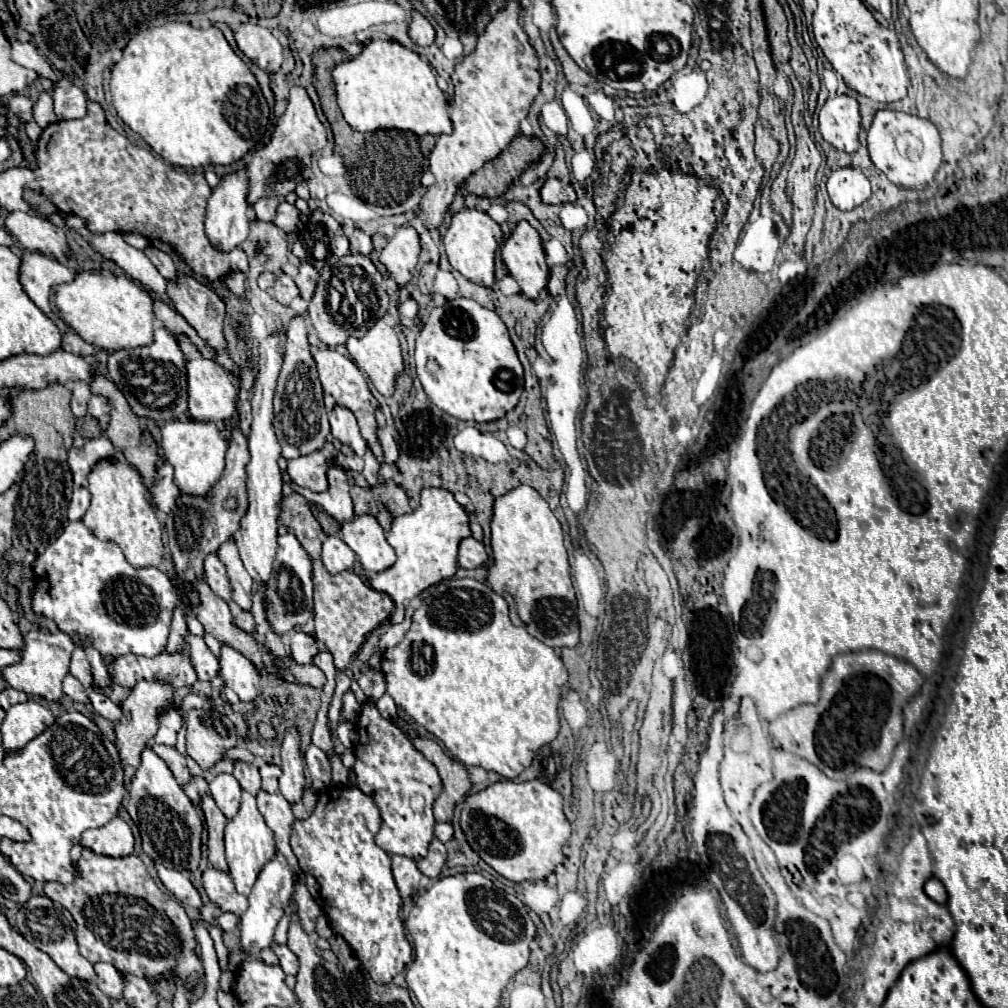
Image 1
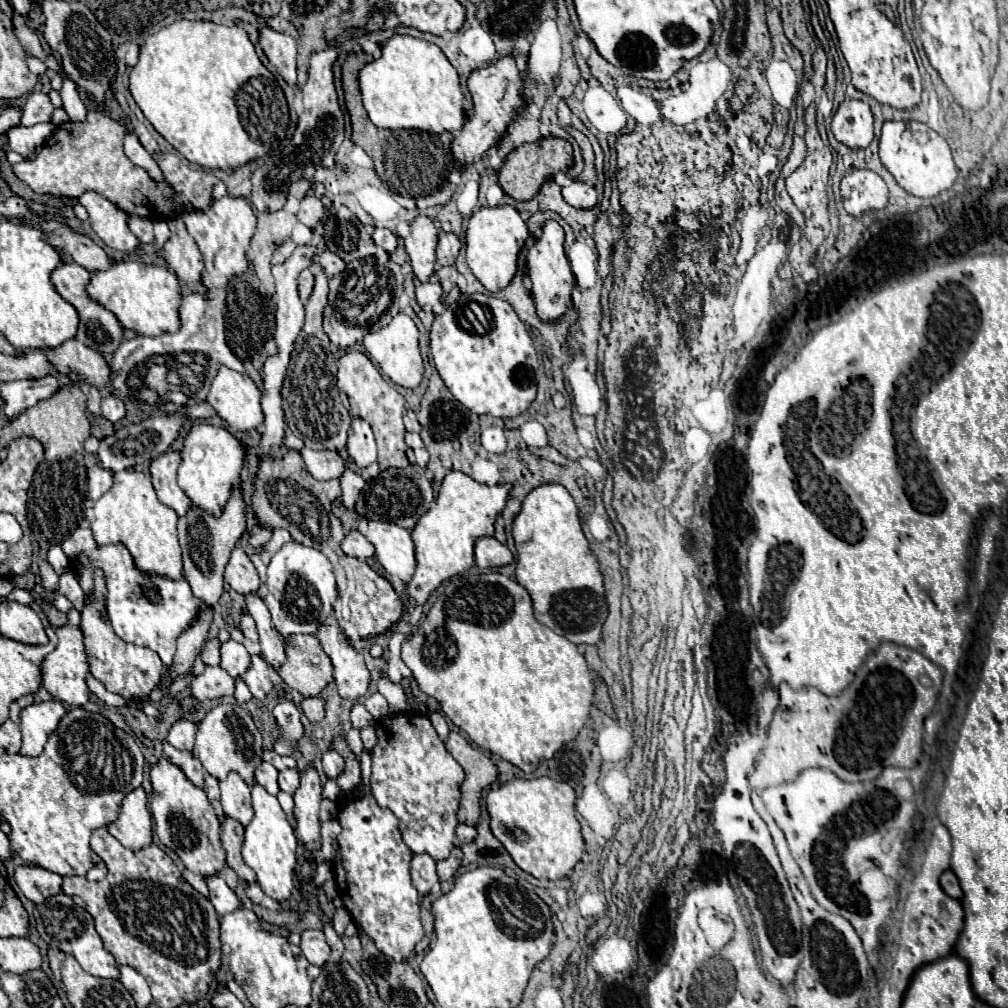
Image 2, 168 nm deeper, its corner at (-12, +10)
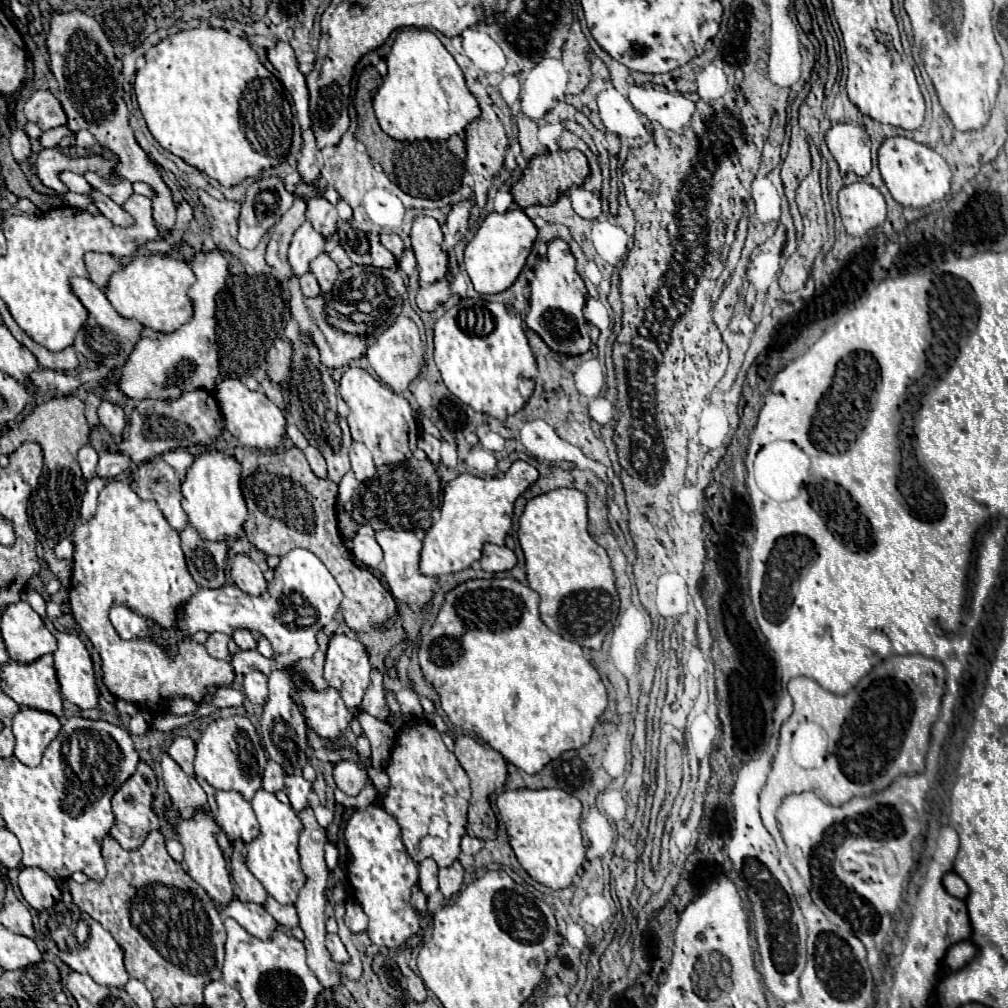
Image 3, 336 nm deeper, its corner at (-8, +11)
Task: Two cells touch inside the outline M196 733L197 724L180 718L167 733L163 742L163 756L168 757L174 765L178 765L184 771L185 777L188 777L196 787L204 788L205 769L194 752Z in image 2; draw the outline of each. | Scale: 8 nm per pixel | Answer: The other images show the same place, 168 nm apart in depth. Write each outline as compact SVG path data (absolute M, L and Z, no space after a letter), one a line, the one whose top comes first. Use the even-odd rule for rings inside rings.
M180 718L172 725L166 740L176 749L195 750L197 724L186 718Z
M167 740L163 742L163 756L168 757L174 765L178 765L184 771L185 777L196 787L205 787L205 769L202 762L198 759L194 751L176 749Z

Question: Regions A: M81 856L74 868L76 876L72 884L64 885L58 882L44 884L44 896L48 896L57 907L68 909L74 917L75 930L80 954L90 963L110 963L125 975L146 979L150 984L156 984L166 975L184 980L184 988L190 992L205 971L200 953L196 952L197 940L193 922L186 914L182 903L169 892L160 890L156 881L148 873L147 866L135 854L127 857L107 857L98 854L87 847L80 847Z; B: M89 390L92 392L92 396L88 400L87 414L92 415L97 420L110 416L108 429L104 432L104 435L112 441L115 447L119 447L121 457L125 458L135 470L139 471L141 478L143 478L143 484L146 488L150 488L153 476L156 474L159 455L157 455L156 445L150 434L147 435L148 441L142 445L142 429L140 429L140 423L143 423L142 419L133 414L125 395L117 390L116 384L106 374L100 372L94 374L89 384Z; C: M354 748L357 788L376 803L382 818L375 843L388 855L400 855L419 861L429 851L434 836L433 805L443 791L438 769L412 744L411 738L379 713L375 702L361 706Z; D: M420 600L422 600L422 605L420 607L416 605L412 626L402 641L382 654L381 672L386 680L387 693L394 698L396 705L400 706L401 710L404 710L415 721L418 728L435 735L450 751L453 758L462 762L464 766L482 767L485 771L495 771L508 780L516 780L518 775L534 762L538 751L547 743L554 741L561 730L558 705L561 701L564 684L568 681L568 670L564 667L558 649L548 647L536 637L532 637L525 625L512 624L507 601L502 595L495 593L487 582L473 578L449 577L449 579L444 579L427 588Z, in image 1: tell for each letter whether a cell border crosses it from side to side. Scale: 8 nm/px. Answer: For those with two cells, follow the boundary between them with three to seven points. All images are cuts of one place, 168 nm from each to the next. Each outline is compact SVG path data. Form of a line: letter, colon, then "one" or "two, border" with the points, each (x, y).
A: one
B: two, border (92, 396), (100, 394), (107, 401), (110, 408), (109, 415)
C: one
D: one

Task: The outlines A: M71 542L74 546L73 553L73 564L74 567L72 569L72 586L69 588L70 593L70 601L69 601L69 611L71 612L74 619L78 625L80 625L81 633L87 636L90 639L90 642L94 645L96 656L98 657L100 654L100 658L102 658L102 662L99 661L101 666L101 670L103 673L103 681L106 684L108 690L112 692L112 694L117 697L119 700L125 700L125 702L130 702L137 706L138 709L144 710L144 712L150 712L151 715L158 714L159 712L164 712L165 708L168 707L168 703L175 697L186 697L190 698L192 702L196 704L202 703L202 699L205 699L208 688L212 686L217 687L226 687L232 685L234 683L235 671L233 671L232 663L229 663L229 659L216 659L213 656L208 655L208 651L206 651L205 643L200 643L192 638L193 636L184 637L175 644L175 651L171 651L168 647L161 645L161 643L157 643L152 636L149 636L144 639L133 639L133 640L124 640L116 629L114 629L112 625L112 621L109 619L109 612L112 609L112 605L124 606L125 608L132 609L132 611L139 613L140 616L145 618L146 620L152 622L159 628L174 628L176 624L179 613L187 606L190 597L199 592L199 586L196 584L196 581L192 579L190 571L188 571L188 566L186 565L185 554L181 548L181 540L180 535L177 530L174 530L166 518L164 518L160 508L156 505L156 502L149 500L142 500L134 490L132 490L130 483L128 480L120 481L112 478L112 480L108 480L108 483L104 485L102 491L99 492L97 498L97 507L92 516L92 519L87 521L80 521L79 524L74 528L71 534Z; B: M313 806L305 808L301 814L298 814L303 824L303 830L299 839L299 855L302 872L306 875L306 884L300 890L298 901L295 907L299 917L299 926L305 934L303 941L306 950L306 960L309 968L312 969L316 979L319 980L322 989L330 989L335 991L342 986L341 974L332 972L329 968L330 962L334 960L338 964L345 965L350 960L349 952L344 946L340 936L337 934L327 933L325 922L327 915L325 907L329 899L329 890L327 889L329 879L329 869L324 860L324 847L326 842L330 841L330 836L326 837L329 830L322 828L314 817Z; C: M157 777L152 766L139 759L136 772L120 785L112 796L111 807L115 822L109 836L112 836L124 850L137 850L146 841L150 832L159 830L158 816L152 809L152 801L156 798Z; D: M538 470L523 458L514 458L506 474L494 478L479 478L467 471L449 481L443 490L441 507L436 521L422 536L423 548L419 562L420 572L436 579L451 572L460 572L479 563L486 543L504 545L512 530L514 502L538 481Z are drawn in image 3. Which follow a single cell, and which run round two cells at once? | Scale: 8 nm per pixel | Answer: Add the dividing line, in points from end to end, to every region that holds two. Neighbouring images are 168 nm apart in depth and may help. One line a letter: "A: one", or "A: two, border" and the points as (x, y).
A: one
B: two, border (326, 932), (324, 944), (333, 959)
C: one
D: one

